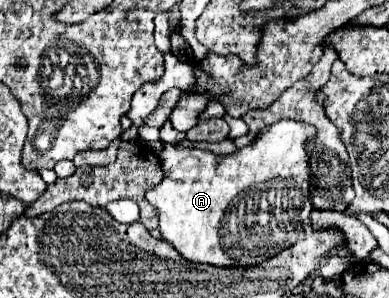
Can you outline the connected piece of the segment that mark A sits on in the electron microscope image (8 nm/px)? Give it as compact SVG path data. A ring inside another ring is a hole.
M282 119L258 133L258 137L230 155L214 155L204 149L166 149L158 155L164 179L146 191L150 205L158 209L158 227L162 239L174 245L188 261L212 263L220 267L256 265L266 257L290 247L310 217L310 163L306 143L316 139L316 127L304 121Z

